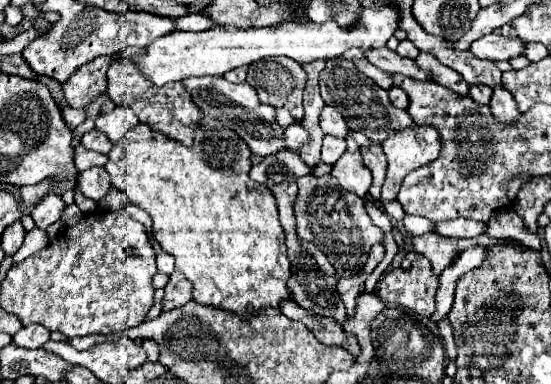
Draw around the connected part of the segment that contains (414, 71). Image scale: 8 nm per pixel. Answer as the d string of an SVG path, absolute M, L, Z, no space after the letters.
M382 47L382 49L372 49L372 51L364 51L364 57L378 69L386 71L386 73L400 73L400 75L406 75L406 77L412 77L412 79L430 79L430 75L422 69L416 67L416 63L412 59L406 59L406 57L400 57L396 51L390 51L388 47Z

